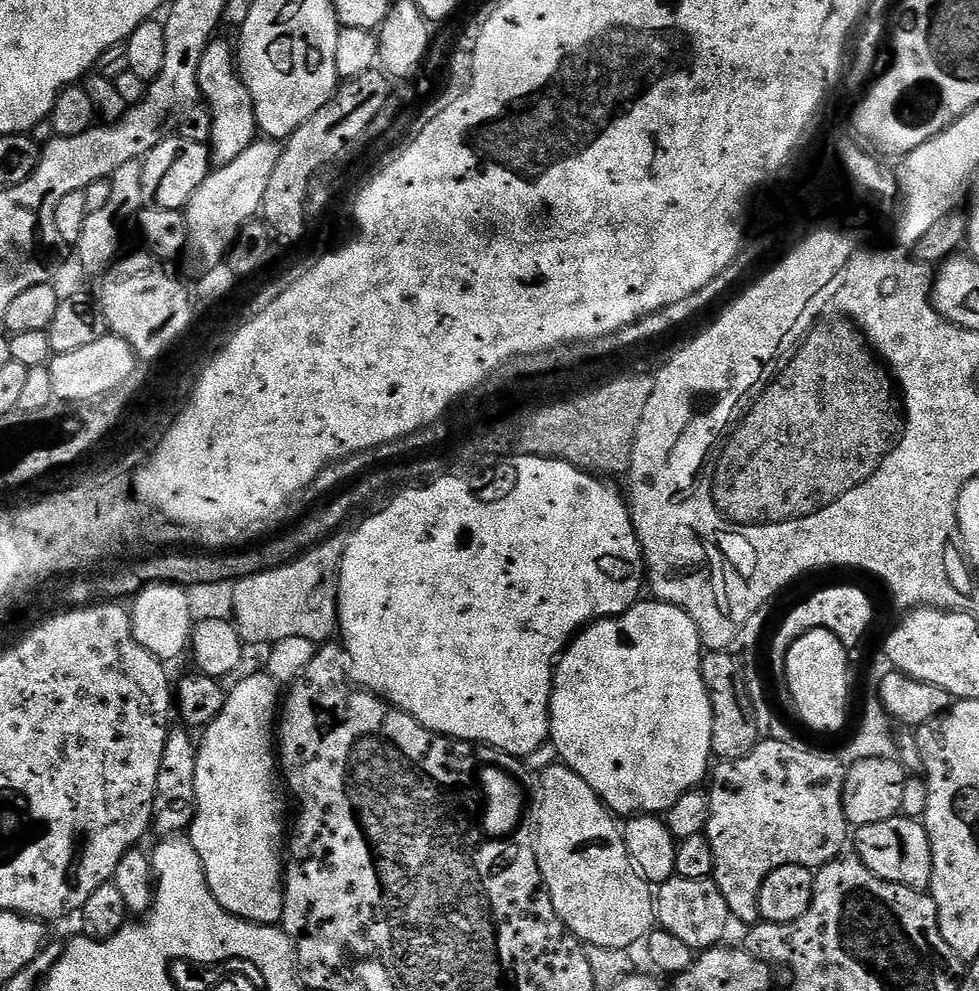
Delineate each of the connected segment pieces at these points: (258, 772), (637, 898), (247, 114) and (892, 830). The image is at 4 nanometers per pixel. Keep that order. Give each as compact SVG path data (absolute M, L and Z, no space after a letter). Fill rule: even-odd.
M264 670L238 681L230 688L224 697L224 705L218 718L214 718L214 722L203 729L201 736L204 737L199 737L198 740L194 774L196 819L192 821L190 829L192 845L202 862L206 882L216 901L239 920L269 926L279 925L284 918L285 793L278 779L278 756L274 751L274 729L278 724L278 709L281 704L281 685Z
M563 762L551 764L544 772L539 773L540 780L540 804L538 800L538 819L534 824L534 835L536 837L536 857L538 858L538 866L540 873L544 879L544 885L548 887L550 898L554 902L554 910L562 918L562 922L568 931L572 932L588 946L602 946L603 948L623 948L631 949L631 944L636 944L645 939L648 933L653 931L656 924L656 905L654 903L654 888L649 884L643 876L636 870L636 865L632 863L630 854L626 850L626 842L621 825L618 823L617 817L609 812L608 807L604 805L598 793L596 793L589 784L581 778L572 768Z
M213 39L202 54L196 81L200 84L201 97L212 112L210 156L217 165L223 166L234 162L242 154L242 150L246 150L254 143L258 136L258 129L252 101L249 100L248 93L240 82L238 68L234 63L233 45L230 46L220 39Z
M903 814L886 822L870 822L870 826L855 829L855 855L878 878L886 882L901 884L907 888L927 889L932 882L932 851L928 841L928 831L919 819Z

